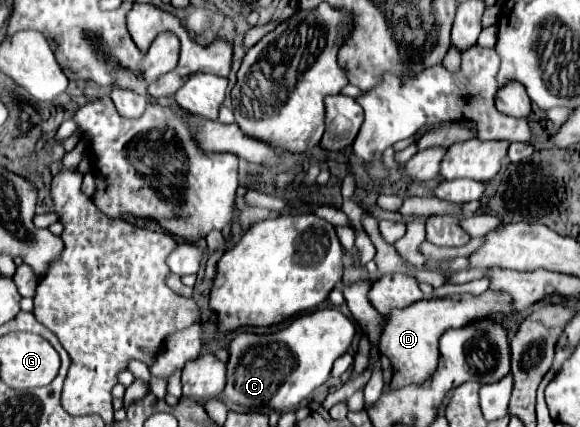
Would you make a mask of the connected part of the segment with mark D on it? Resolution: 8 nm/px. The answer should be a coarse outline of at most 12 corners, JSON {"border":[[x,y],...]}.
{"border":[[452,295],[394,309],[380,335],[384,393],[424,385],[438,339],[508,295]]}

